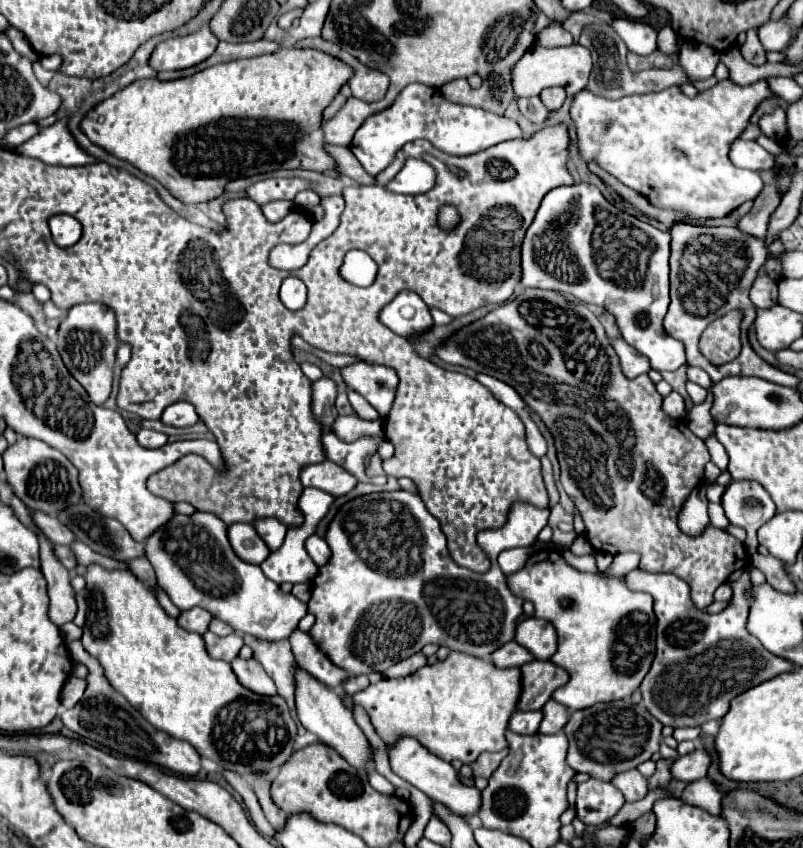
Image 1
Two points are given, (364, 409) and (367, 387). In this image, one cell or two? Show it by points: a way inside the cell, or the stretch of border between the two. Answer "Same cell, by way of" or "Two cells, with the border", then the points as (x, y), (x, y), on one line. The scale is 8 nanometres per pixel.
Two cells, with the border (347, 390), (355, 391), (364, 397), (380, 413), (381, 418)

